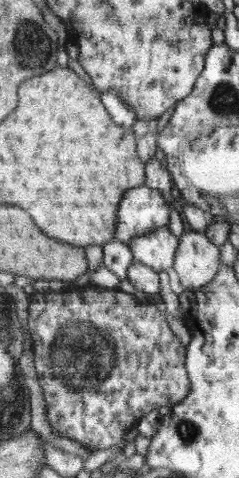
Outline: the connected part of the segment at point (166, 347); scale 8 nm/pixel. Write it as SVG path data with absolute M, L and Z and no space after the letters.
M85 287L81 291L63 292L63 333L32 333L35 351L35 364L39 372L39 379L45 391L45 399L48 403L48 416L52 425L58 428L63 438L70 438L80 442L90 450L111 449L120 447L119 462L124 458L121 456L125 443L125 433L133 427L137 427L142 419L160 406L170 404L172 406L181 403L194 389L193 380L190 378L190 371L186 366L188 358L188 345L177 337L177 333L171 329L167 317L159 312L152 303L143 303L131 293L126 293L120 289L109 290L98 287Z

